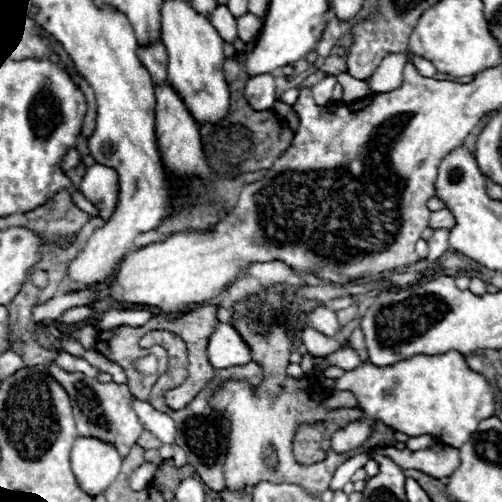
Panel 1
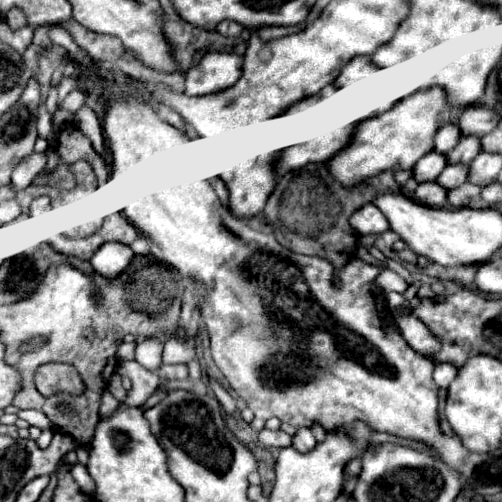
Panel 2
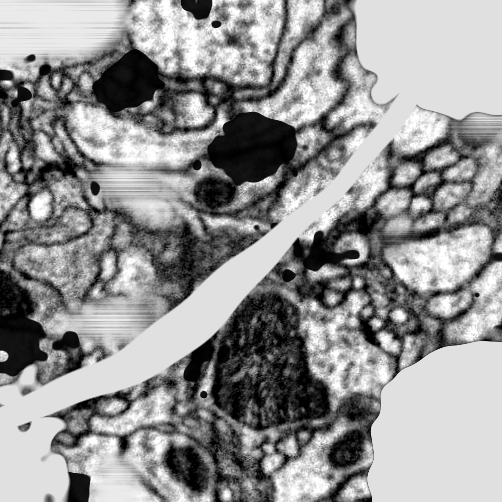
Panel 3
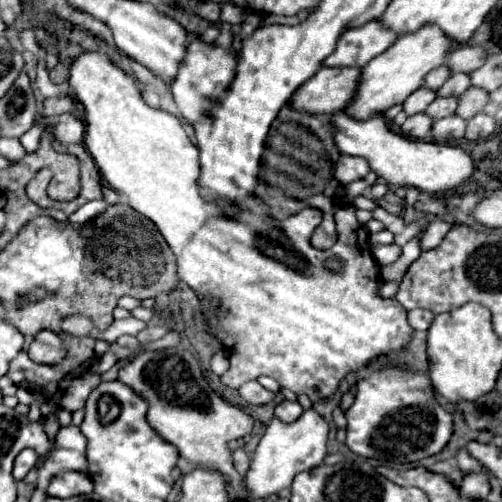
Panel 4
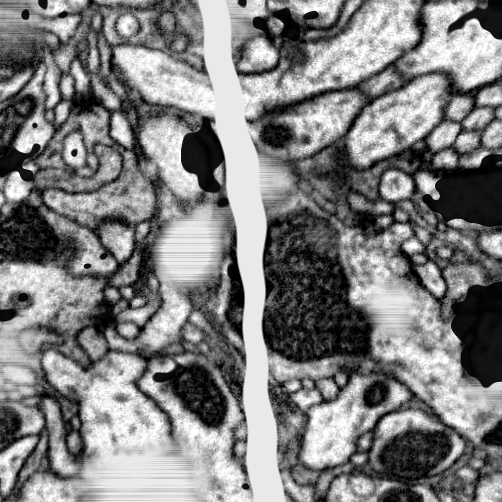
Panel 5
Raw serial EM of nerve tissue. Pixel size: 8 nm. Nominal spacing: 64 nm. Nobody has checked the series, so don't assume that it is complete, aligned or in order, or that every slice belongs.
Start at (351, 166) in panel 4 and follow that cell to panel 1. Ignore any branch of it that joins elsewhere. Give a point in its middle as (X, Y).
(261, 90)

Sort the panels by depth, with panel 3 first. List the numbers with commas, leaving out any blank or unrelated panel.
3, 5, 1, 2, 4

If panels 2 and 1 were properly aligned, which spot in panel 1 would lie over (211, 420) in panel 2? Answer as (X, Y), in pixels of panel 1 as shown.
(397, 303)

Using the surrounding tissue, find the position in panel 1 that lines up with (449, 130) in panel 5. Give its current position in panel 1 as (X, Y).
(223, 21)

